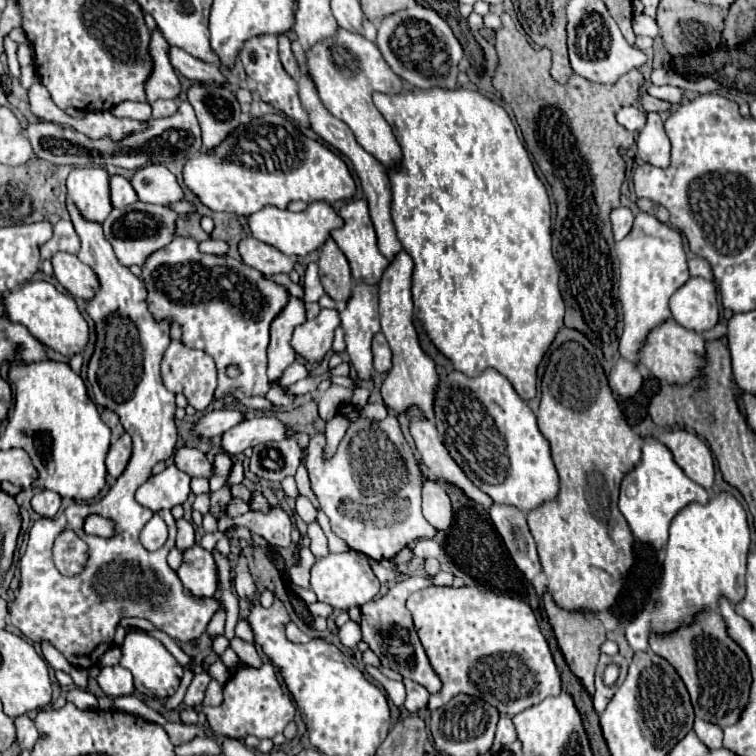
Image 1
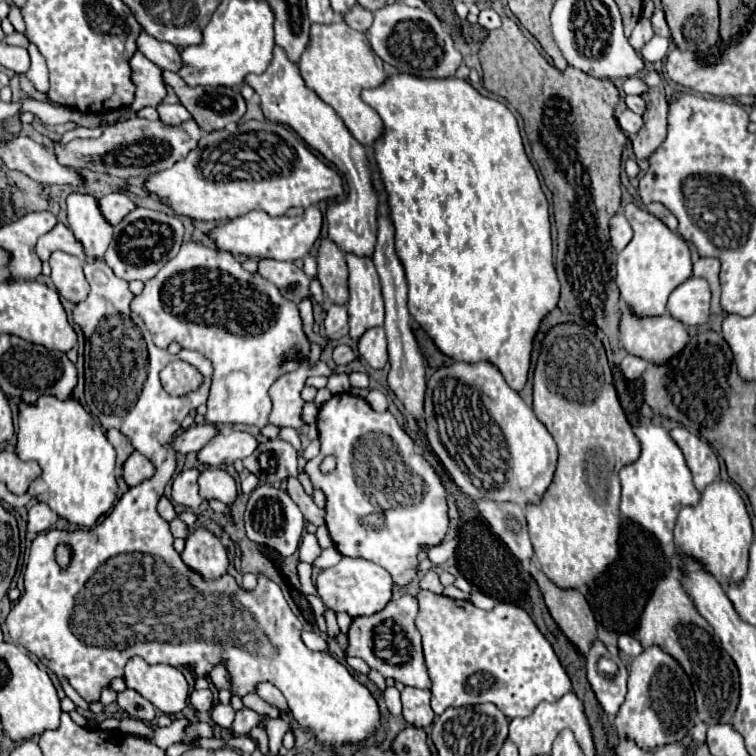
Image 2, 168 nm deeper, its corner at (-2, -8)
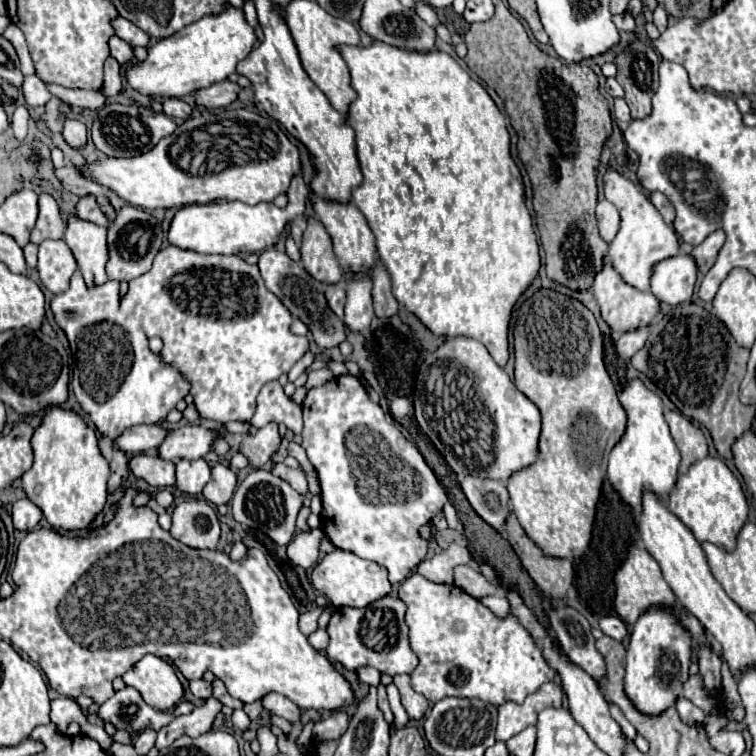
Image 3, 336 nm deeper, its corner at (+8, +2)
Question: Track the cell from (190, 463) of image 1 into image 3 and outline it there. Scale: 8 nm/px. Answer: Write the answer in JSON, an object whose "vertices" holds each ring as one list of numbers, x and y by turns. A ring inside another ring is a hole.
{"vertices":[[218,463,212,467,212,481,204,487,202,495,206,501,210,501,214,505,222,505,232,499,236,485,238,485,236,473,230,467]]}

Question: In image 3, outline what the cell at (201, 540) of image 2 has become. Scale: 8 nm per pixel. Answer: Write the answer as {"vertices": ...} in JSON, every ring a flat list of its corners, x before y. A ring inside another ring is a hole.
{"vertices":[[200,497,182,501,174,507,170,533,194,549,216,549,220,539,218,511]]}

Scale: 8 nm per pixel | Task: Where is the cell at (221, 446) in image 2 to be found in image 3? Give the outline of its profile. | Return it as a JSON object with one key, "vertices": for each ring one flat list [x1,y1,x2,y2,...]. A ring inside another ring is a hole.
{"vertices":[[182,425,172,429,158,445,158,457,178,463,182,459,200,459,210,453,212,439,216,435,200,425]]}

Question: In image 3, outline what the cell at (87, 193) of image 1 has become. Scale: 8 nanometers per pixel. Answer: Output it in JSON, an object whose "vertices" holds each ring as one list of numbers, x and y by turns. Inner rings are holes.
{"vertices":[[70,217,64,241,72,249,86,285,104,285,108,281,104,271,108,261,106,229,90,225,88,221,78,221,78,217]]}

